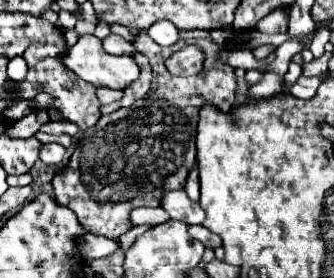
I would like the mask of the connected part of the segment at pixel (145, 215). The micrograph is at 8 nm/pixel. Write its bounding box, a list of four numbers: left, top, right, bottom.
[132,207,168,225]

